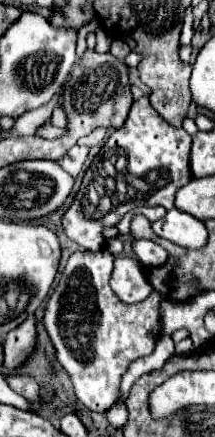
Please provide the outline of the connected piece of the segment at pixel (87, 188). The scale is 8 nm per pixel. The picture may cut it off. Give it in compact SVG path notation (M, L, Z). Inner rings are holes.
M147 97L133 101L127 121L123 127L115 129L95 155L91 167L85 171L81 189L77 191L69 211L63 215L63 229L67 237L87 251L99 251L105 243L101 229L105 225L117 225L133 207L161 205L171 209L177 189L191 181L189 149L191 135L185 129L173 129L167 121L163 121Z

